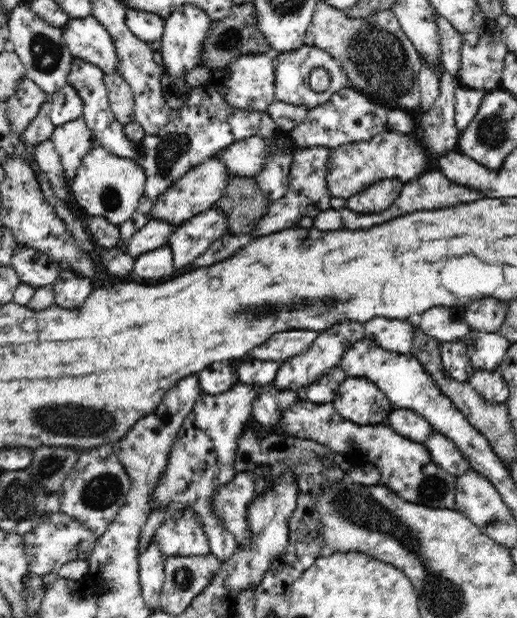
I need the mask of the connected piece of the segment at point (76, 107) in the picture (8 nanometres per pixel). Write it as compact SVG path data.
M67 84L67 86L60 88L58 92L52 94L50 105L51 110L48 117L56 127L82 117L82 99L70 84Z

